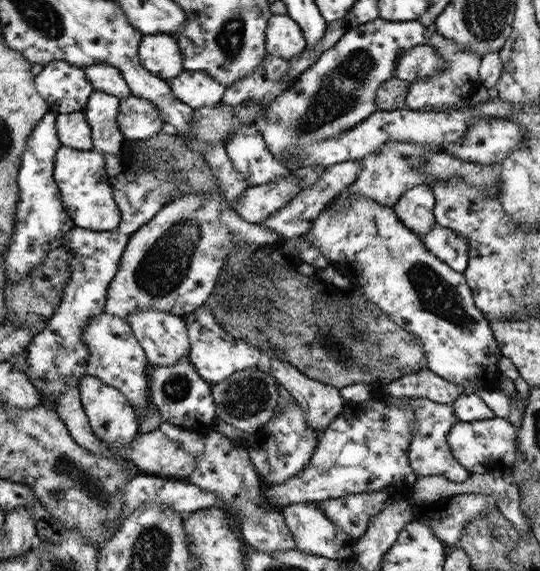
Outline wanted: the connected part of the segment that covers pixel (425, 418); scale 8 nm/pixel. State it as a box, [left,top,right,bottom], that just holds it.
[384,398,471,482]

